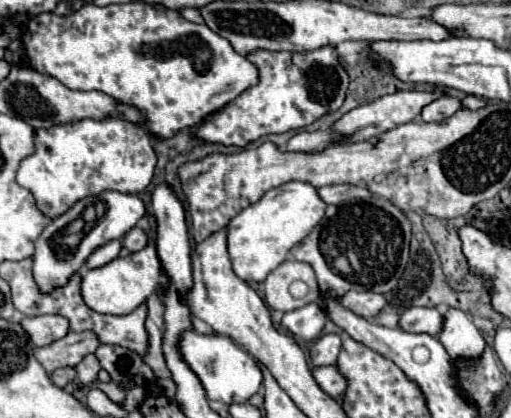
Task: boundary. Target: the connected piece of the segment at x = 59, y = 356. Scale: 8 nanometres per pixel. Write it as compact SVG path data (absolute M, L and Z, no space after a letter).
M70 331L64 339L58 339L48 347L34 349L34 355L50 375L58 367L76 367L86 355L94 353L98 347L100 341L94 331Z

